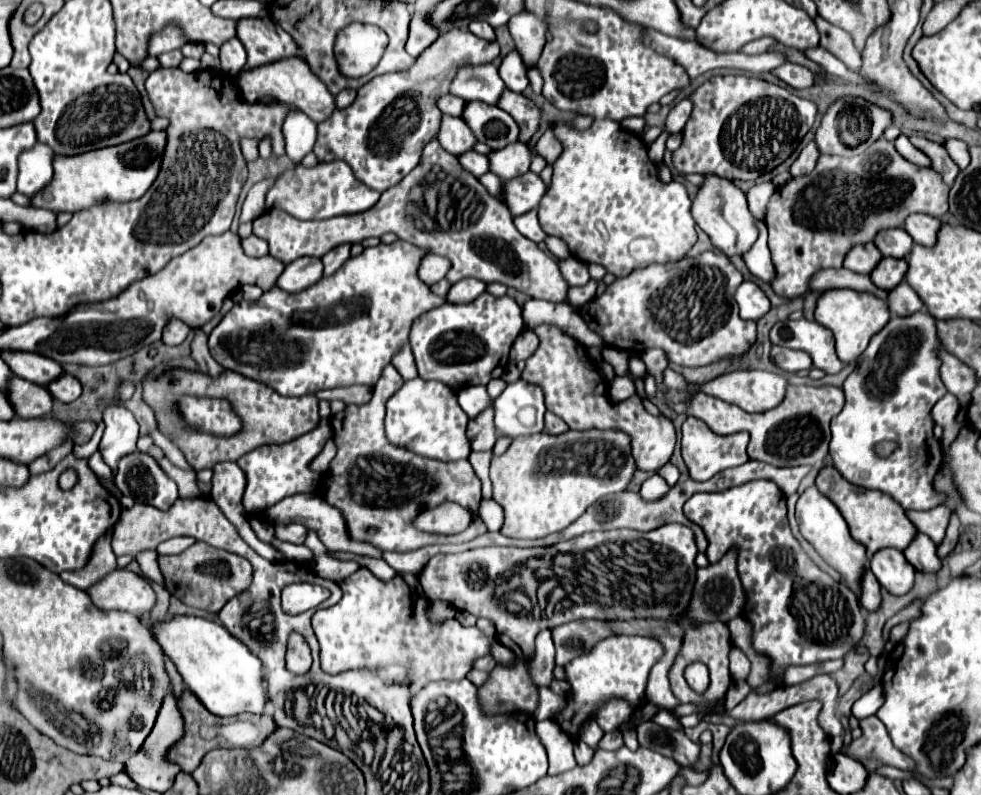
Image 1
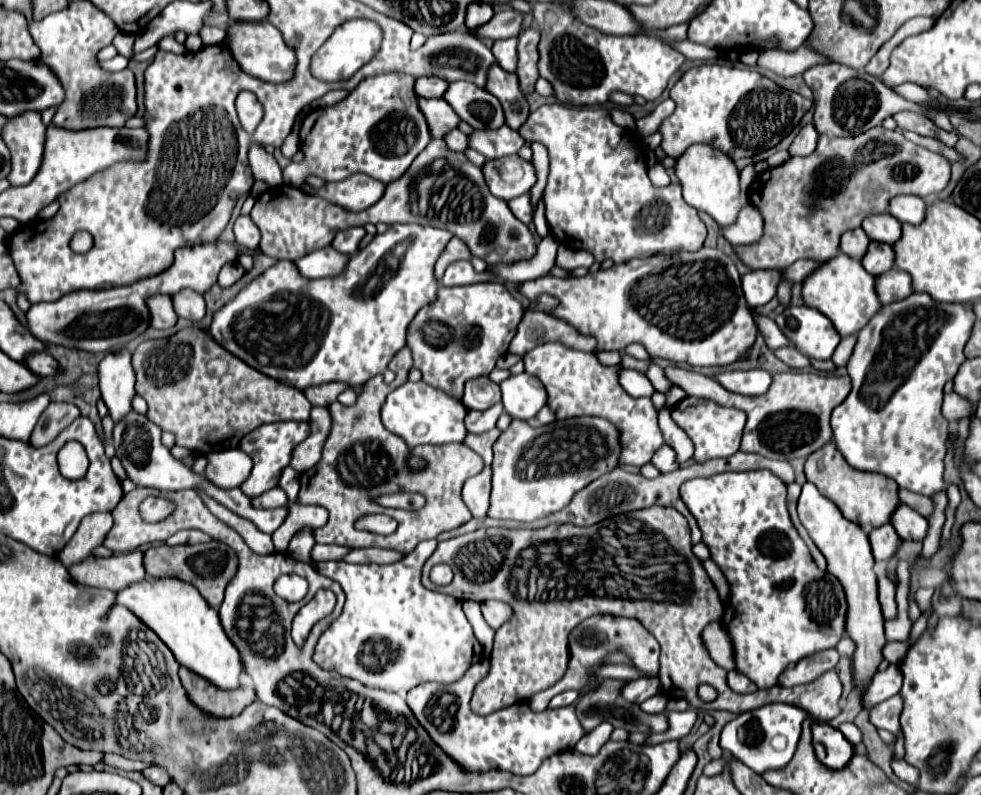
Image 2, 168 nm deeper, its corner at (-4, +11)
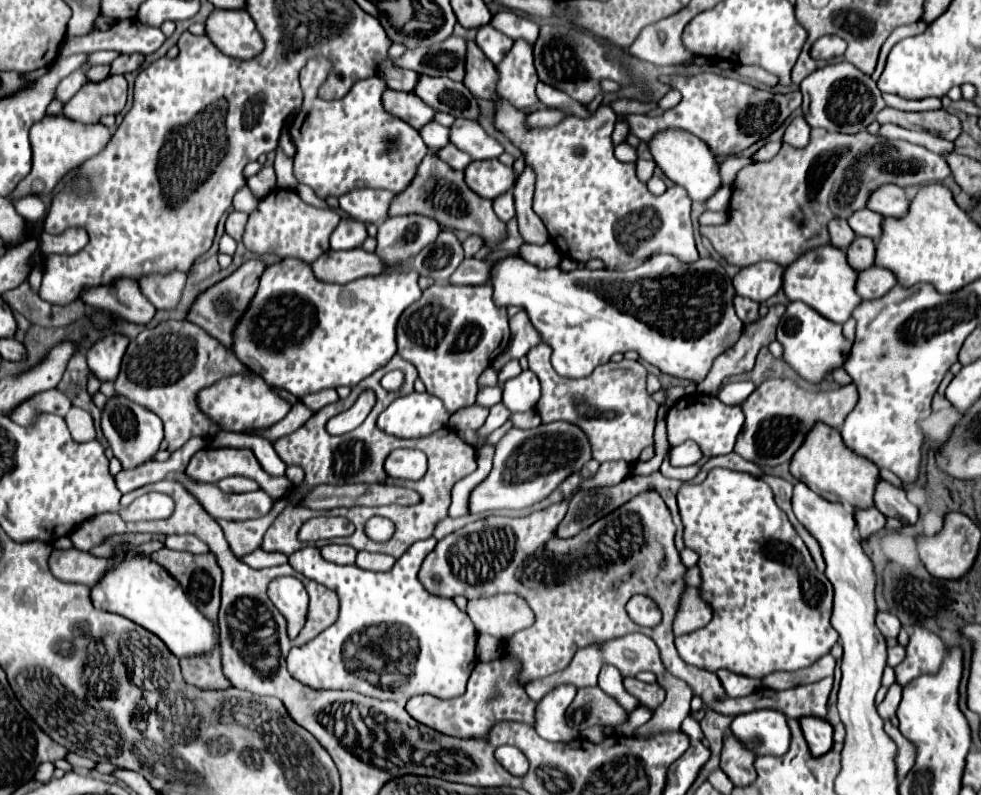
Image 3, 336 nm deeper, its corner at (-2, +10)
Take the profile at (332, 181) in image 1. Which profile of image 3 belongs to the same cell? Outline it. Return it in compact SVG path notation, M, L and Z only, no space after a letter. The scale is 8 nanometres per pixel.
M355 189L339 199L341 209L361 221L361 223L379 223L387 219L389 203L393 201L391 191L381 191L381 189Z

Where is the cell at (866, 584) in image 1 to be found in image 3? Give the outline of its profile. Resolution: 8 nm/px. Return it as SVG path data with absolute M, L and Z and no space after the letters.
M883 611L883 613L877 613L875 625L877 625L877 629L881 631L881 635L883 635L885 639L889 639L889 637L897 637L897 635L899 635L899 629L901 629L901 623L899 623L899 619L897 619L895 615L887 613L887 611Z

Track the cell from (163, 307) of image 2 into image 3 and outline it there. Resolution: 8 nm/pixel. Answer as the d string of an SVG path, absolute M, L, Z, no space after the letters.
M119 277L119 281L99 285L99 289L87 289L79 299L95 309L111 309L117 317L133 323L149 323L155 315L155 307L139 291L137 281L129 277Z

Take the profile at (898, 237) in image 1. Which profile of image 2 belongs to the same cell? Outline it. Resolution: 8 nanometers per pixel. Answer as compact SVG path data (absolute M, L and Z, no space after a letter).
M875 214L863 220L863 230L871 240L895 244L901 238L901 222L889 214Z

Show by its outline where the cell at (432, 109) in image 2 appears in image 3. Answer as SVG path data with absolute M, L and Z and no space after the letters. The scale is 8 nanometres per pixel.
M387 89L387 93L383 93L383 107L393 117L407 121L413 129L421 129L423 125L433 121L433 115L435 115L435 109L419 101L415 93L399 93L399 91Z

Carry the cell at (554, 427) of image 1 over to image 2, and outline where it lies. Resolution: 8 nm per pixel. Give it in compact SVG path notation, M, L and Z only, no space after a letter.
M545 406L545 408L539 410L539 414L537 414L535 418L529 420L529 424L531 424L531 426L545 426L545 424L549 424L549 422L553 422L553 420L555 420L555 412L553 412L549 406Z

